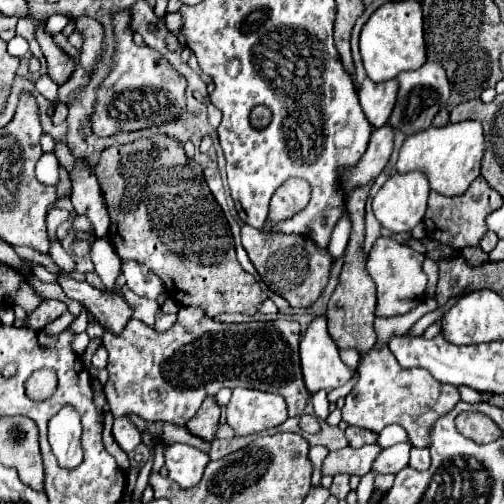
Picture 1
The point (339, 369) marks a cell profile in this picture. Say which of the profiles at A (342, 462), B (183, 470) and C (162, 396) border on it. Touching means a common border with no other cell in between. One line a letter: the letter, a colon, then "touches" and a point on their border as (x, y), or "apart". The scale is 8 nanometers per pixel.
A: apart
B: apart
C: touches (301, 368)

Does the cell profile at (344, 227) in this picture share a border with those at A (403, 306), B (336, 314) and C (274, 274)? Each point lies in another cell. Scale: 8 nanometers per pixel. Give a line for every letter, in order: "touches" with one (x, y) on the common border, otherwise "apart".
A: apart
B: touches (350, 232)
C: touches (329, 254)

